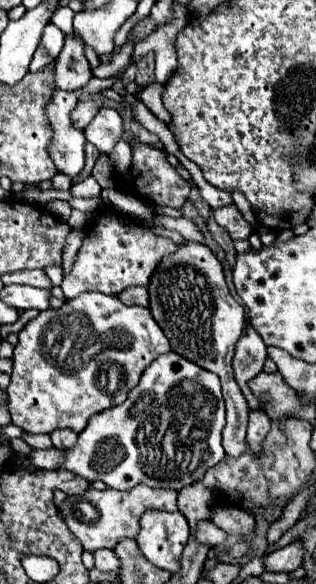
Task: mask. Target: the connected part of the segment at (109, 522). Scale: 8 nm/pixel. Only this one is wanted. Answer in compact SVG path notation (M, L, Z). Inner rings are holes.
M144 483L136 485L130 491L116 491L116 489L104 489L98 491L94 487L86 489L84 493L76 497L68 497L60 507L60 517L66 521L72 535L82 543L86 551L98 551L102 547L114 549L118 539L136 539L136 533L140 531L140 517L148 509L160 509L160 511L176 511L176 491L174 489L152 489ZM80 503L90 503L96 509L96 517L86 521L86 515L80 511Z

